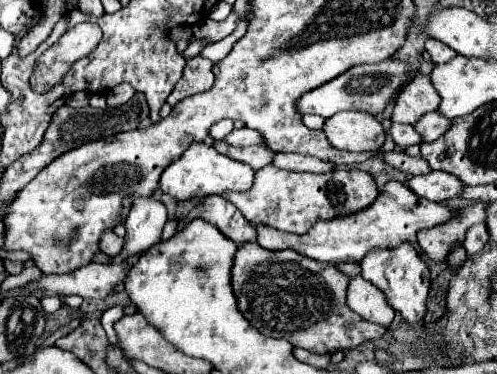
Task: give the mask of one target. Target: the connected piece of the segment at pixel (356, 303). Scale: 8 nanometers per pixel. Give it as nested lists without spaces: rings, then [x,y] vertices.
[[[360,274],[350,278],[348,284],[348,306],[362,314],[362,318],[388,326],[394,318],[394,308],[386,302],[386,296],[368,280],[364,280]]]

